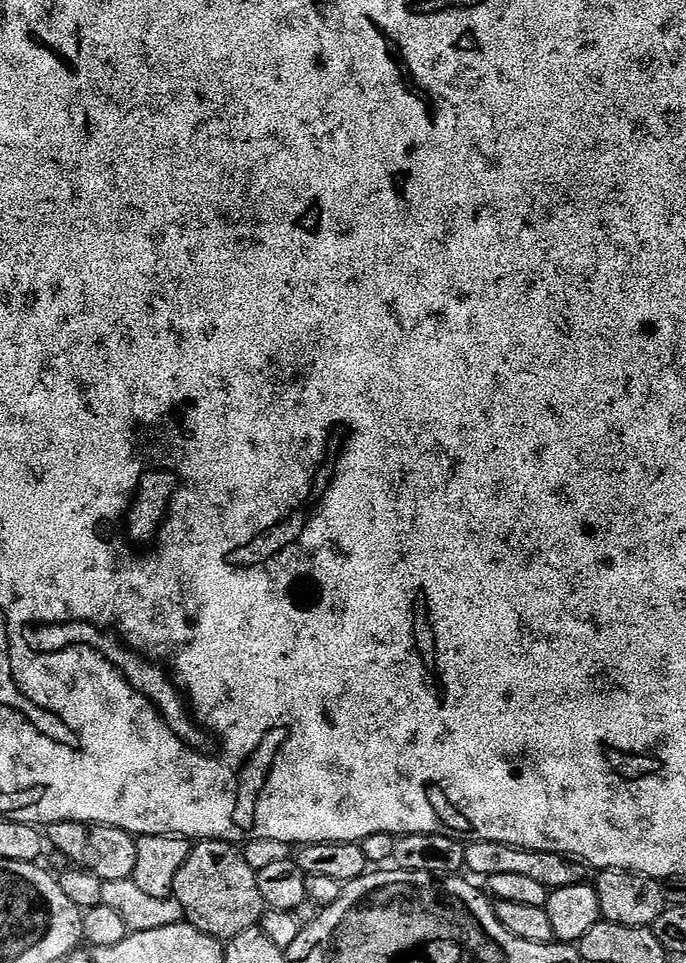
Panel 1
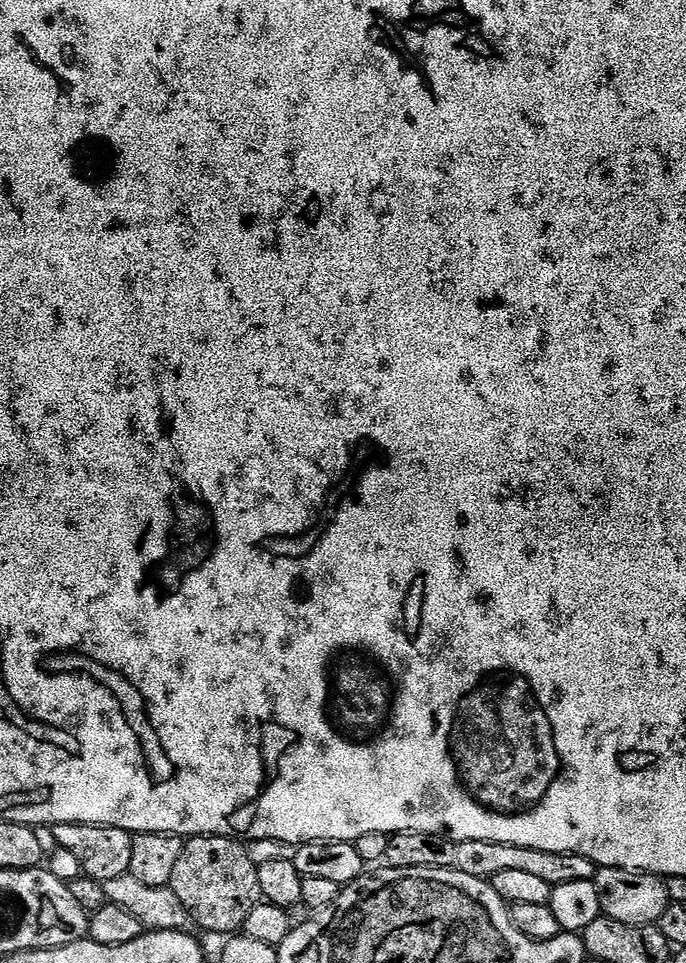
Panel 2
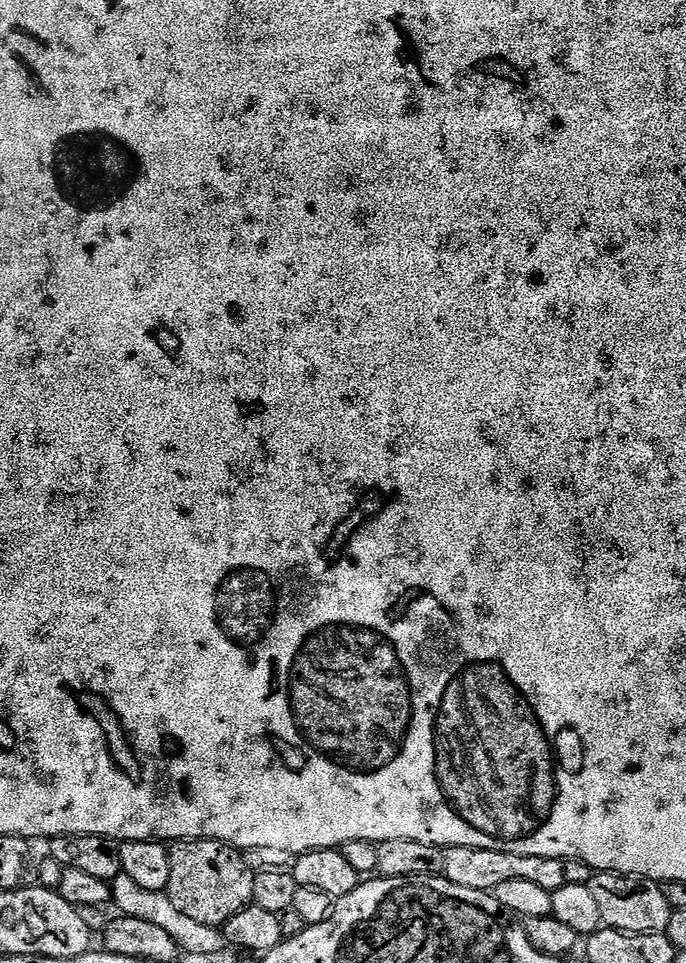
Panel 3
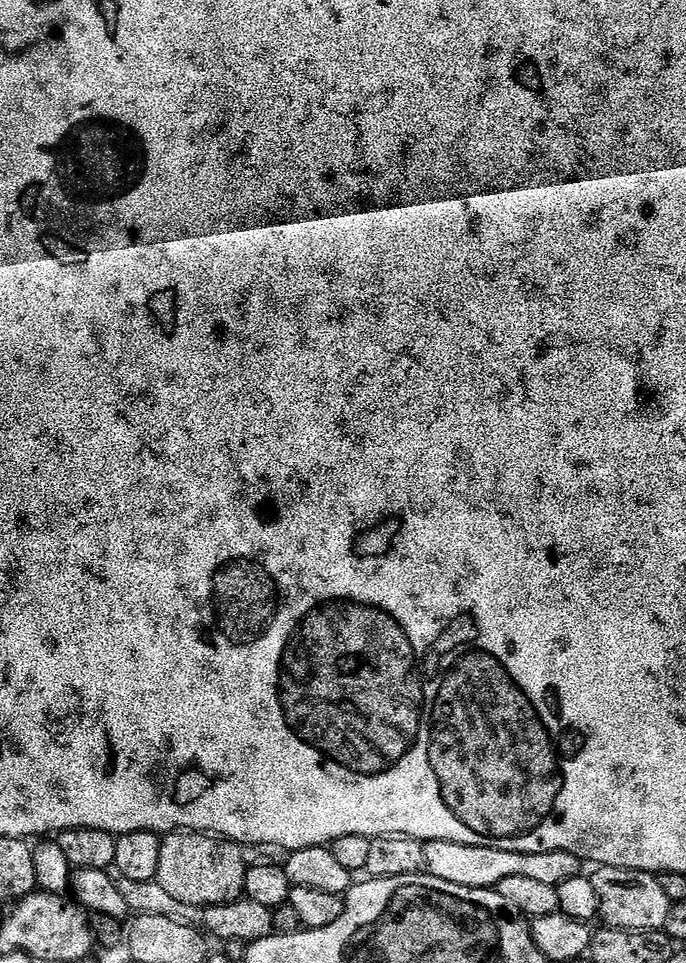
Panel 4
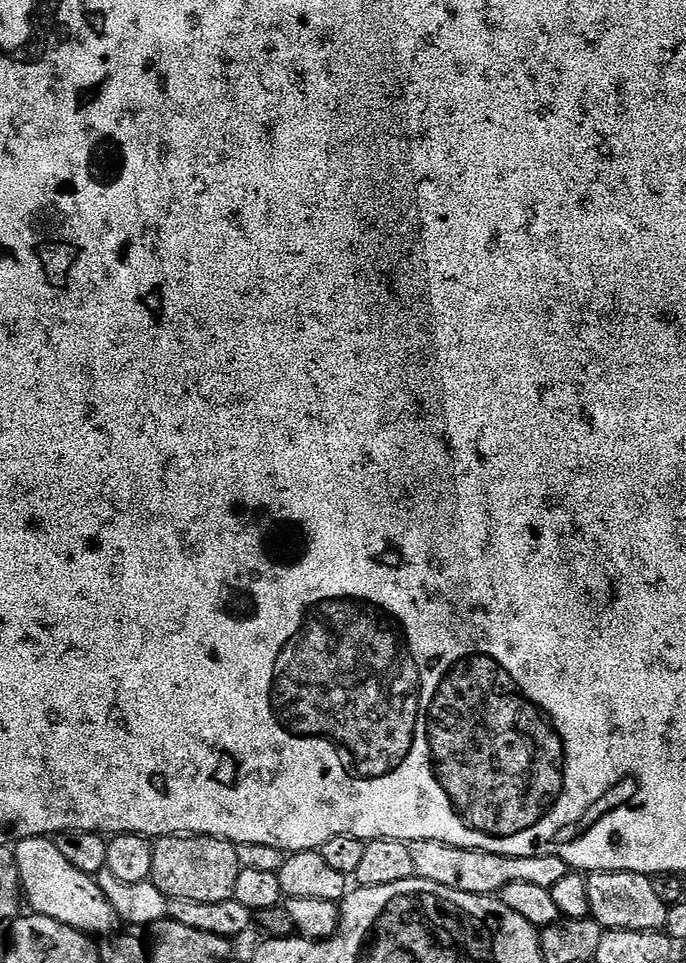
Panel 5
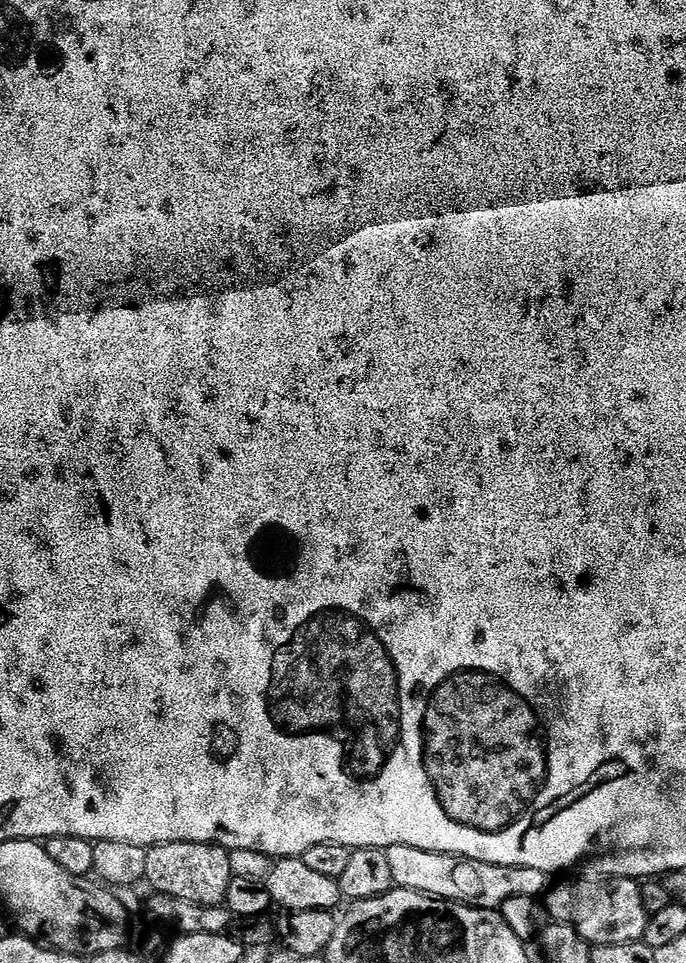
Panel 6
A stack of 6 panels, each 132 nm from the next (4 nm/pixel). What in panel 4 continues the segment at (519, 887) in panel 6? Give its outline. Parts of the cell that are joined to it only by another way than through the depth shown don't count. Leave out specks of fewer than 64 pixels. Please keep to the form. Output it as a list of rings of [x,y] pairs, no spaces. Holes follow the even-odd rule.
[[[429,840],[424,845],[423,871],[434,878],[442,878],[442,882],[454,882],[454,886],[470,886],[471,888],[495,889],[502,878],[534,878],[538,882],[546,882],[546,886],[558,886],[570,878],[581,875],[582,861],[569,852],[547,852],[546,854],[522,854],[521,852],[507,852],[494,850],[482,846],[466,846],[458,842],[445,840]]]

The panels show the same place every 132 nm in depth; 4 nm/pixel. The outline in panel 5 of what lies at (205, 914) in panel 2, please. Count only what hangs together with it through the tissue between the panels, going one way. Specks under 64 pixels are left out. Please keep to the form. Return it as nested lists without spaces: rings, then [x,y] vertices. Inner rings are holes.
[[[162,836],[153,843],[154,866],[151,882],[171,900],[186,899],[194,903],[222,903],[232,899],[234,886],[238,882],[240,863],[236,853],[236,845],[228,840],[213,836]]]

